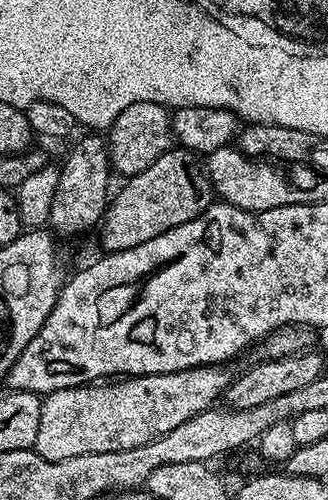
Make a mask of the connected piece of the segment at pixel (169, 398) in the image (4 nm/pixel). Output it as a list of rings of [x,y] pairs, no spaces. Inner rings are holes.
[[[222,365],[193,367],[51,391],[42,399],[40,430],[33,450],[48,461],[64,461],[88,453],[112,453],[148,445],[172,433],[184,421],[211,410],[232,382],[226,370]]]

